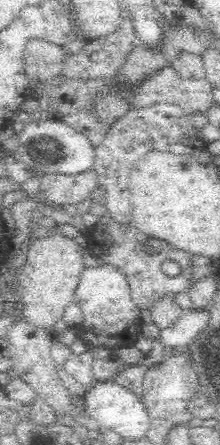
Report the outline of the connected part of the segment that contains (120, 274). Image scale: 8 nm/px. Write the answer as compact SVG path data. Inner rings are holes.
M100 265L90 267L82 273L78 291L76 291L76 303L84 309L84 323L82 323L82 337L86 344L94 349L113 349L133 345L138 338L139 328L142 325L140 319L141 307L132 299L128 276L122 269Z

